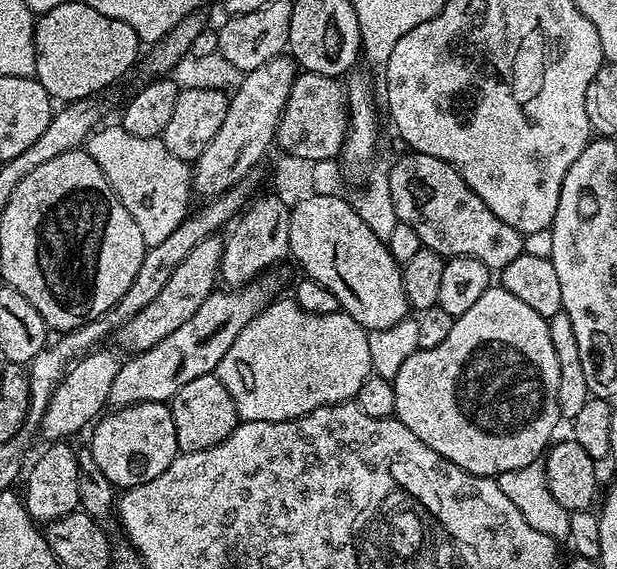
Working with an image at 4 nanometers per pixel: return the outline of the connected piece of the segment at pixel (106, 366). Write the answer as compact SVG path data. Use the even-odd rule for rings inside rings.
M95 349L76 359L64 373L63 380L56 385L39 429L39 433L45 434L48 440L71 439L71 434L84 429L87 431L105 413L110 396L110 384L114 384L114 376L118 376L121 359L115 358L110 351L104 349Z

